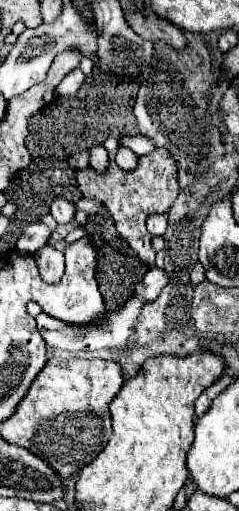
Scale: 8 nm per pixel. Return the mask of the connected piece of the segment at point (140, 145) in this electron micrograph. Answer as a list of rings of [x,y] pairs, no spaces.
[[[136,135],[134,139],[132,137],[122,137],[122,139],[118,139],[118,143],[120,143],[120,147],[132,149],[136,155],[146,155],[146,153],[154,151],[154,145],[142,135]]]

